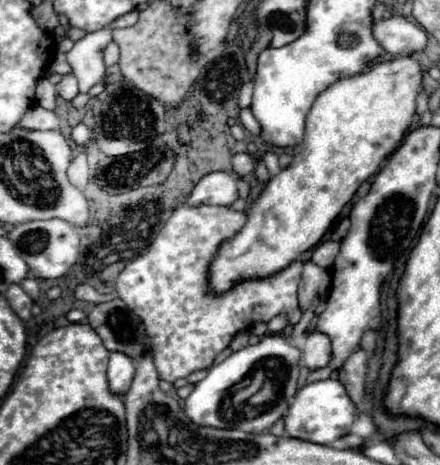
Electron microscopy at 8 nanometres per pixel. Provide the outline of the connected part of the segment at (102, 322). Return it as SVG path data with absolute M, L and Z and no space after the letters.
M122 299L98 303L88 315L88 325L98 333L108 351L126 353L132 361L140 361L152 351L152 341L140 317Z

